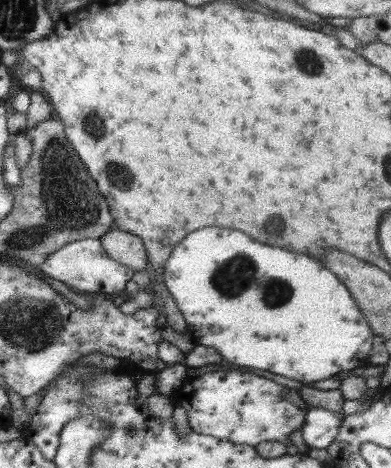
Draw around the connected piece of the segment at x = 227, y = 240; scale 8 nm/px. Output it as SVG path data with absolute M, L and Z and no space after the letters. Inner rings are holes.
M204 227L182 239L166 260L163 280L196 344L214 348L227 362L266 369L303 382L318 382L369 363L373 331L348 288L308 255L256 243L242 231Z

